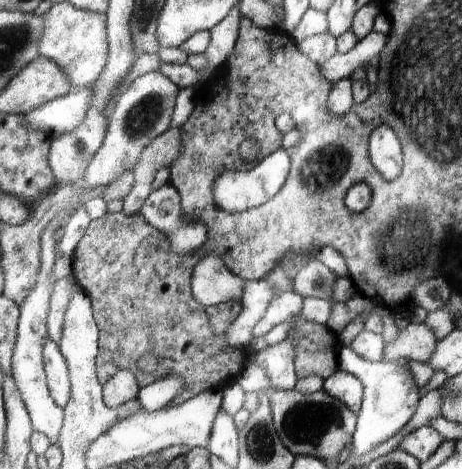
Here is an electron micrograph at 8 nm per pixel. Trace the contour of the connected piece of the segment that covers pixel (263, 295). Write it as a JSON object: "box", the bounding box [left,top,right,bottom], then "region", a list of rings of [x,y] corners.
{"box":[227,279,272,347],"region":[[[267,279],[247,282],[240,312],[227,332],[227,341],[233,347],[243,347],[250,343],[253,338],[253,328],[265,315],[271,303],[272,293]]]}

